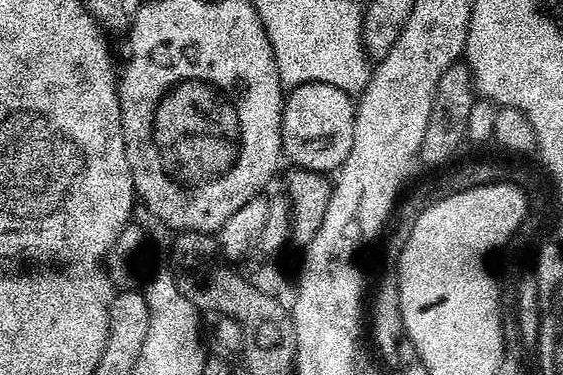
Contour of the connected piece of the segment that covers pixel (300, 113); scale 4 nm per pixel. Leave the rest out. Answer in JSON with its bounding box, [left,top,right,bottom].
[283,82,355,173]

